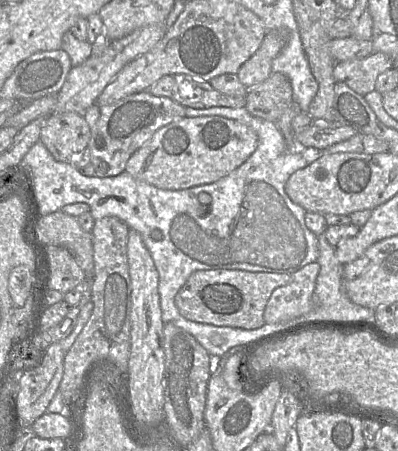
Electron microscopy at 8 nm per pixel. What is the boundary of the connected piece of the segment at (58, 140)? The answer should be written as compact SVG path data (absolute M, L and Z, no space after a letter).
M76 112L51 114L40 132L40 141L56 161L70 163L74 154L89 143L91 129L84 115Z

